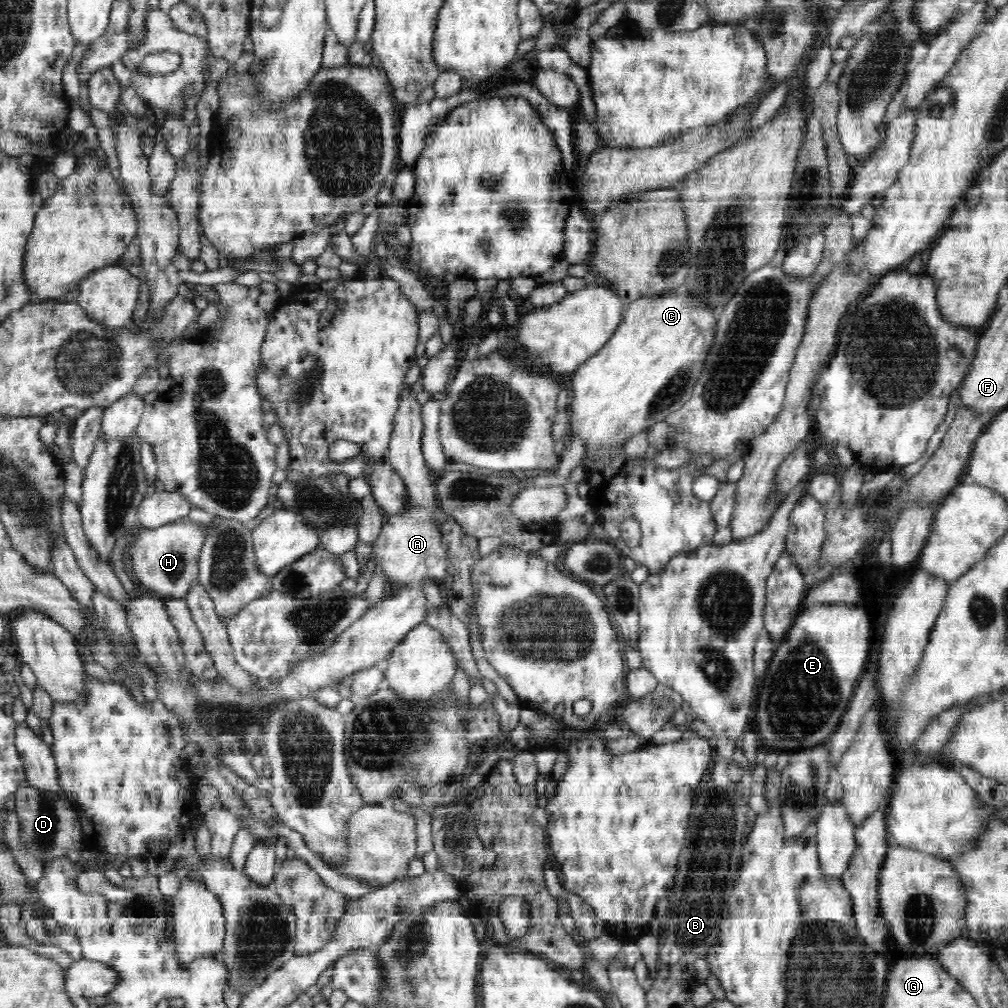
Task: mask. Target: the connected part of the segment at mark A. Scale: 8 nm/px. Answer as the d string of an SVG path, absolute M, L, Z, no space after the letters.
M405 384L400 394L398 410L395 414L395 426L385 458L388 458L393 470L402 478L406 488L406 501L409 502L406 514L389 515L381 532L372 543L373 566L382 568L386 576L387 587L393 583L417 585L422 578L444 579L448 570L441 530L436 521L436 486L430 480L430 470L421 452L423 438L423 420L421 405L412 393L412 386Z

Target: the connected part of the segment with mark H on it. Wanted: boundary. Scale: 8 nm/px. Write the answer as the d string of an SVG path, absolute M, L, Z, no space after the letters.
M188 517L158 528L139 528L130 564L140 580L140 587L163 599L188 595L190 586L199 580L198 562L206 534L208 531L202 523L191 521Z

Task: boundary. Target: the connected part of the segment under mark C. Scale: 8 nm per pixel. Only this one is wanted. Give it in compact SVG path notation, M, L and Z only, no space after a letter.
M683 286L660 295L658 300L644 297L632 302L626 305L622 316L623 320L605 347L588 358L573 374L570 426L574 438L580 436L586 444L614 446L664 421L668 414L678 412L692 396L692 390L702 375L705 357L716 337L717 320L713 310L701 308L701 304L686 297Z

